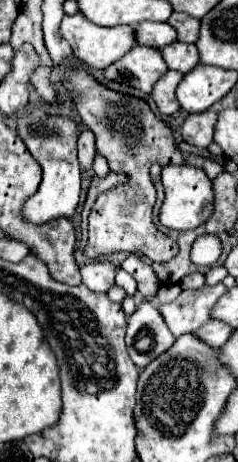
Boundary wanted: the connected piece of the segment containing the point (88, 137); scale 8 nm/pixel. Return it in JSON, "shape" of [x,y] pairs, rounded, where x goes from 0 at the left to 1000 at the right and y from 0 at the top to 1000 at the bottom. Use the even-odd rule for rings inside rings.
{"shape":[[[353,281],[328,299],[328,346],[336,346],[336,364],[387,364],[403,338],[403,316],[395,316],[395,290],[387,281]]]}

